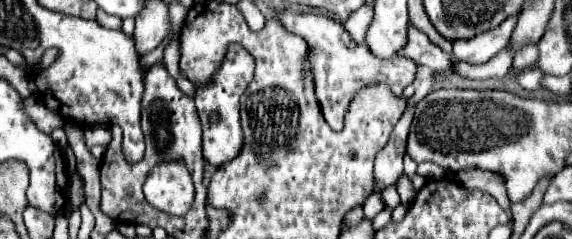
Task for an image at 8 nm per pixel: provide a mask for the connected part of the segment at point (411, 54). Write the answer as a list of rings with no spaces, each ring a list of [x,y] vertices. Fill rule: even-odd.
[[[414,27],[408,29],[408,45],[400,51],[400,55],[412,59],[416,65],[430,67],[434,73],[444,73],[444,71],[452,73],[454,71],[452,55],[440,51],[436,45],[430,43],[430,39],[422,31],[418,31]]]

